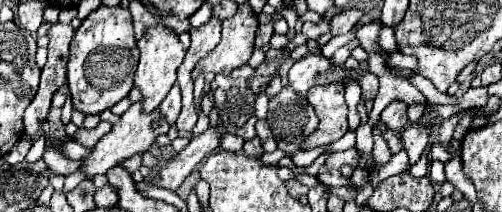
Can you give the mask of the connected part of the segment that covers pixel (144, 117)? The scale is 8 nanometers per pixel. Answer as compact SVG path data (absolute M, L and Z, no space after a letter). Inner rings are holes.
M136 102L130 106L128 112L122 114L120 122L114 124L112 132L106 134L104 138L98 140L98 144L92 148L92 154L88 158L82 160L82 172L86 172L88 176L96 176L96 174L106 174L112 166L124 162L126 158L132 158L134 154L142 154L146 152L154 140L160 136L160 134L166 134L170 128L166 118L162 118L160 110L154 110L154 112L144 112L142 110L142 102Z

